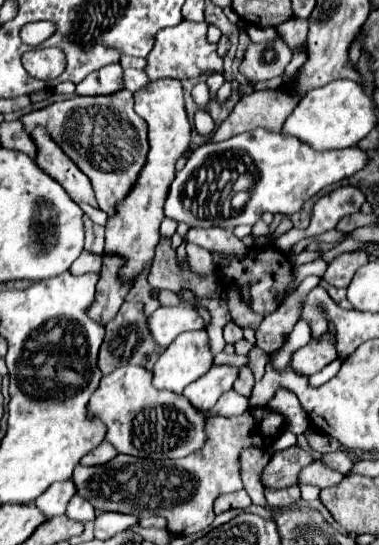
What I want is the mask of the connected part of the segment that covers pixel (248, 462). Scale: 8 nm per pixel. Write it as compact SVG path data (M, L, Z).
M251 447L249 451L245 451L245 455L241 455L241 465L243 465L241 475L243 475L245 491L249 493L251 501L261 507L267 507L267 501L261 489L260 475L270 458L267 449L257 447Z

